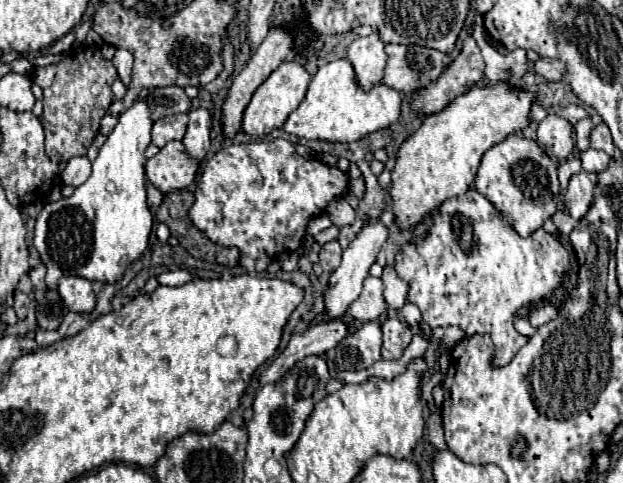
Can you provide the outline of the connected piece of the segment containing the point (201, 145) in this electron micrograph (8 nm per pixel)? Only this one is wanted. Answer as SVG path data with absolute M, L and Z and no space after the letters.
M203 108L191 110L187 132L185 132L185 138L181 140L189 158L205 160L205 156L209 152L209 146L211 146L209 130L211 130L211 114Z

